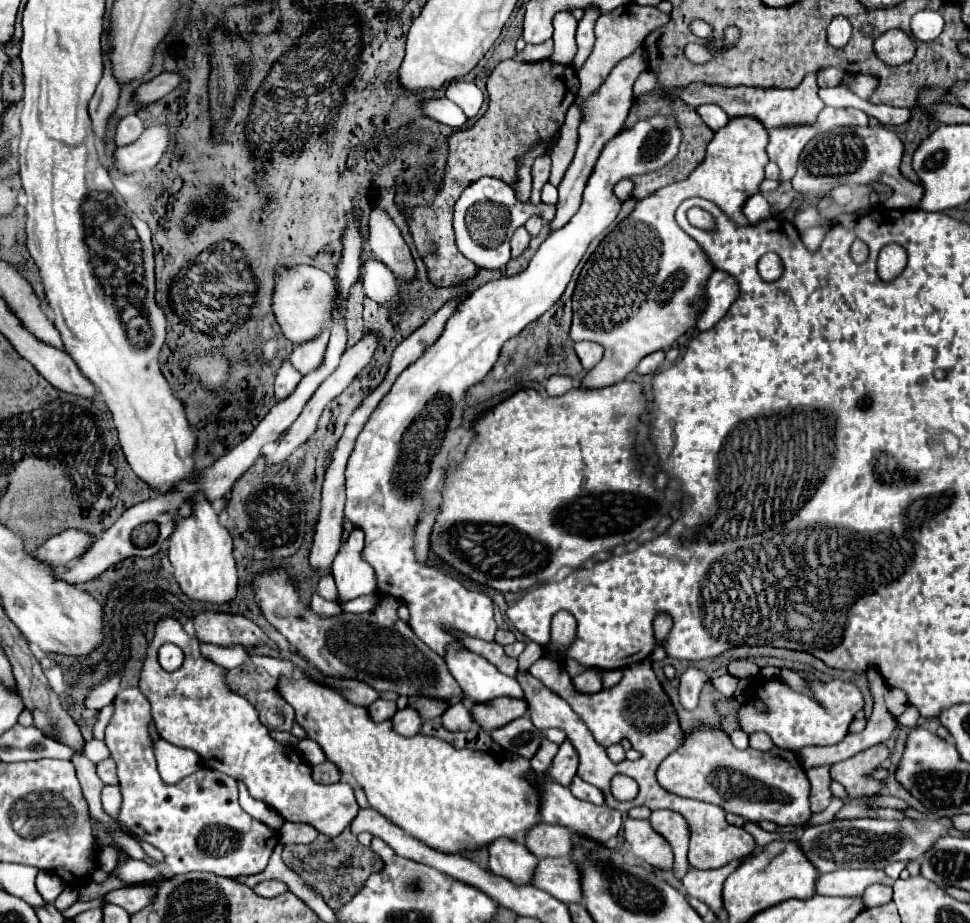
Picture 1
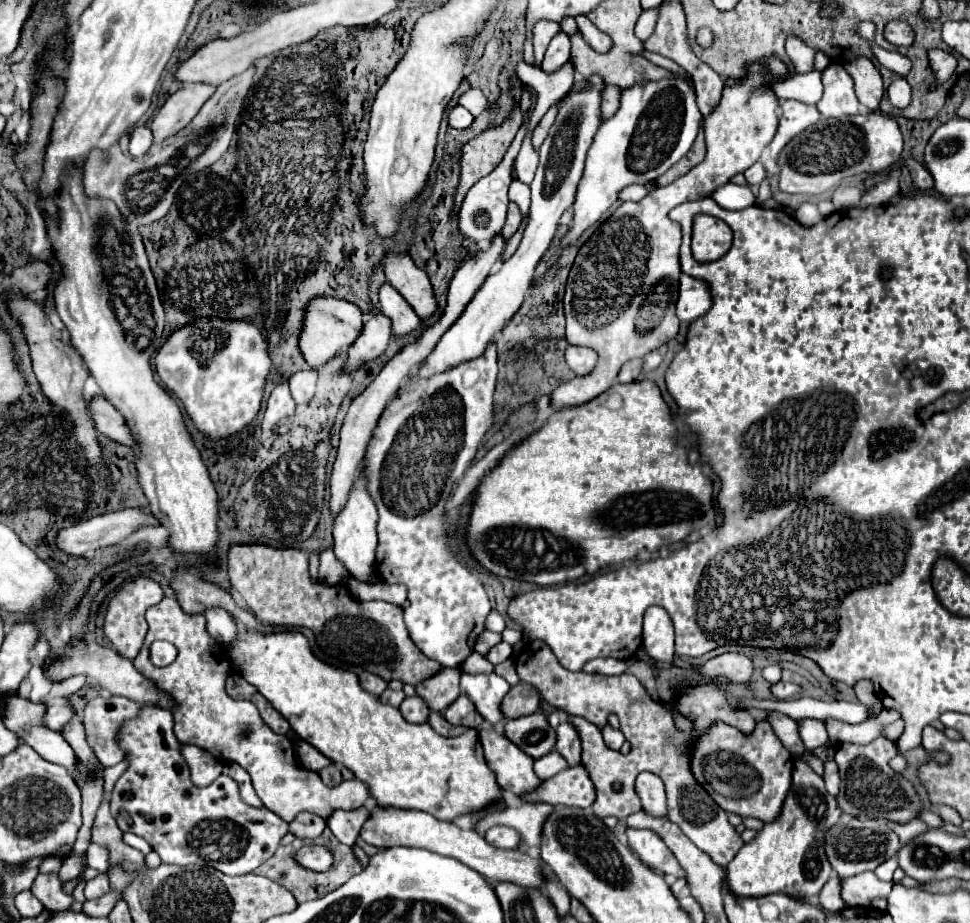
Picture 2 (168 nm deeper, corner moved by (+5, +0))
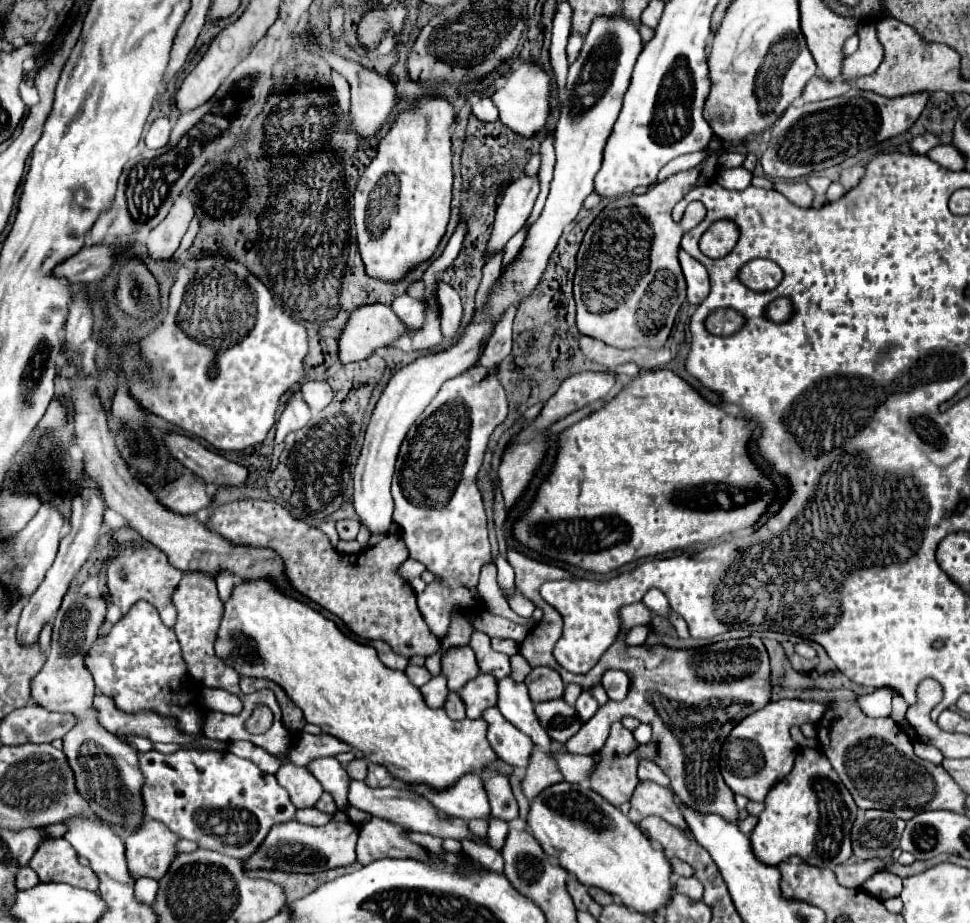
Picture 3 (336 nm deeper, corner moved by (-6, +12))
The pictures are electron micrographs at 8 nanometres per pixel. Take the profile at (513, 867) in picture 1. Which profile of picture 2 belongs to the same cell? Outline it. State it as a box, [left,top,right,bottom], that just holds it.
[486,825,518,849]

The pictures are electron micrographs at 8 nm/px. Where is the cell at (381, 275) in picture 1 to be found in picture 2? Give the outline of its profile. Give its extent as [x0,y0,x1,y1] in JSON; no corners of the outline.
[380,283,422,337]

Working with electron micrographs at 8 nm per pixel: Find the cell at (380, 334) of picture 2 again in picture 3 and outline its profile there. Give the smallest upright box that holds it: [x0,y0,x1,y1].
[391,295,425,331]

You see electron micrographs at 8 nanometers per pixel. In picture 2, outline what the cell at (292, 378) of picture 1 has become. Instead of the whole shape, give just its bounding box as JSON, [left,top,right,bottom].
[262,383,296,435]

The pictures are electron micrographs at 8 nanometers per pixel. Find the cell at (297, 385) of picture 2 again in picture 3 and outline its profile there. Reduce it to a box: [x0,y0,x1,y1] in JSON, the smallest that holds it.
[301,381,333,411]

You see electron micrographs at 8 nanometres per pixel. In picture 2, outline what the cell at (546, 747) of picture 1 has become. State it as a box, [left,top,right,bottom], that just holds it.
[534,751,568,779]

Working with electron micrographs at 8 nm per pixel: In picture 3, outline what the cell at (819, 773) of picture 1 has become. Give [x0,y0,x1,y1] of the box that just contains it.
[751,749,859,867]

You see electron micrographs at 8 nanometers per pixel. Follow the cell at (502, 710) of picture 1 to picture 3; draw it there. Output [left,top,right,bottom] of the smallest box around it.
[525,667,563,703]

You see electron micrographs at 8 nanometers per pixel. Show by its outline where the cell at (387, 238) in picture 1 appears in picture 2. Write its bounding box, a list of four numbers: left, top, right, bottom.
[384,253,438,321]

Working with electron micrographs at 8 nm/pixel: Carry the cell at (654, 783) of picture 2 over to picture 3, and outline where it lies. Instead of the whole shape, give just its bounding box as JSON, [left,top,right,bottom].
[639,761,669,787]

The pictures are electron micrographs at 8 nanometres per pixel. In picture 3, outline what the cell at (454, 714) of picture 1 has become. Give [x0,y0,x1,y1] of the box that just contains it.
[459,673,497,719]

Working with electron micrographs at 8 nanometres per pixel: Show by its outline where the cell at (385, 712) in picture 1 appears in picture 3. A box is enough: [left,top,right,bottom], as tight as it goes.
[405,667,431,687]

